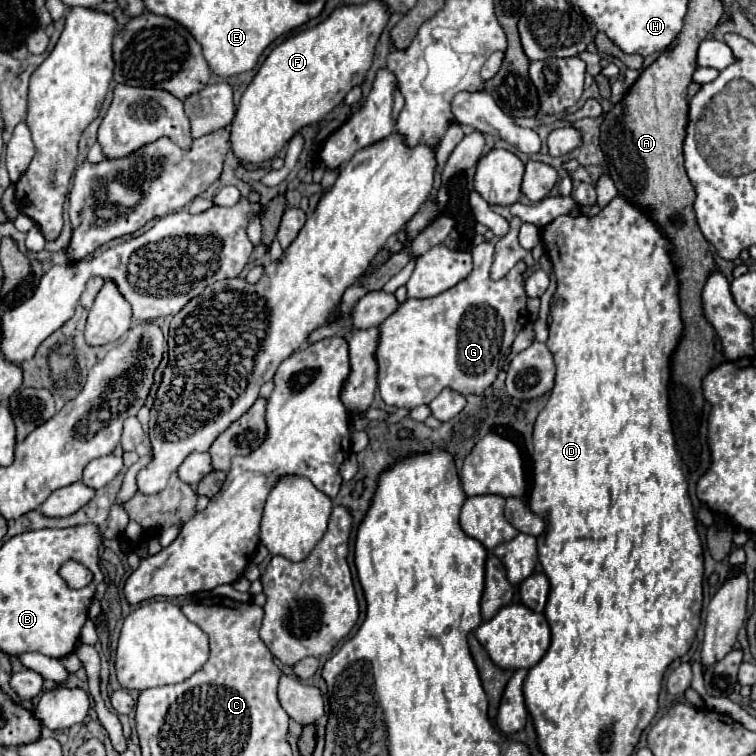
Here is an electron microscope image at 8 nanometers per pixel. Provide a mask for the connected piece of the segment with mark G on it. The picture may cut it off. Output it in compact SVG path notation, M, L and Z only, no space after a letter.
M484 241L484 243L476 245L476 247L472 249L472 257L474 257L474 269L472 269L472 273L470 273L464 281L460 281L456 287L452 287L452 289L448 289L448 291L444 291L444 293L440 293L440 295L436 295L436 297L430 297L430 299L406 299L406 301L380 325L380 345L378 345L378 349L376 349L376 359L378 359L378 391L380 391L380 397L382 397L382 401L384 401L386 405L390 405L390 407L406 407L406 409L418 407L418 405L428 405L428 403L430 403L434 397L438 397L438 393L442 393L444 389L452 389L452 391L456 391L456 393L460 393L460 395L464 395L464 397L468 397L468 395L482 395L482 393L496 381L496 377L498 377L498 373L500 373L498 359L500 359L500 357L506 357L506 355L510 353L510 347L512 347L512 343L514 343L518 331L530 321L530 319L528 319L528 309L526 309L526 293L524 293L524 287L522 287L522 283L524 283L524 273L526 273L526 263L524 263L524 261L516 263L502 279L494 281L494 279L490 279L490 267L492 267L492 263L494 263L494 245L492 245L490 241Z

